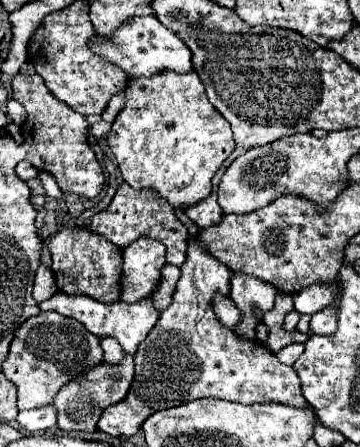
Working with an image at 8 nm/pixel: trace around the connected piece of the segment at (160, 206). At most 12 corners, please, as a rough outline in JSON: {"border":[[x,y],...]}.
{"border":[[117,188],[89,228],[119,248],[139,236],[185,262],[187,226],[151,188]]}

